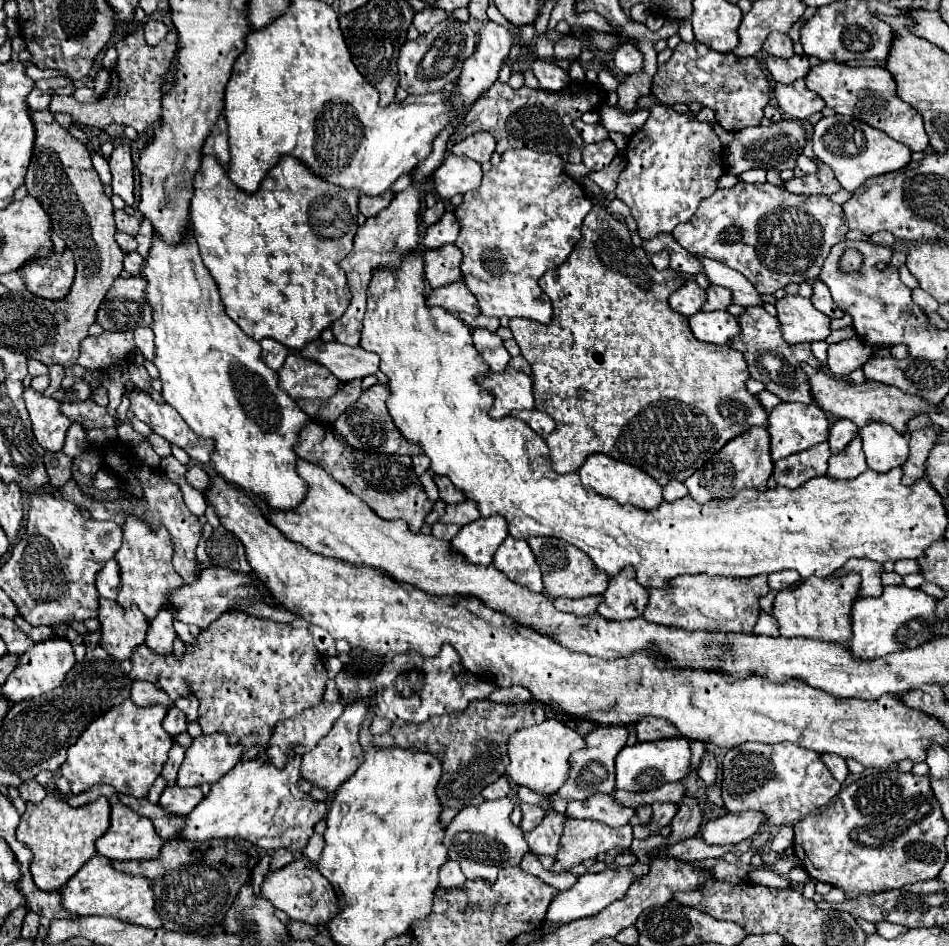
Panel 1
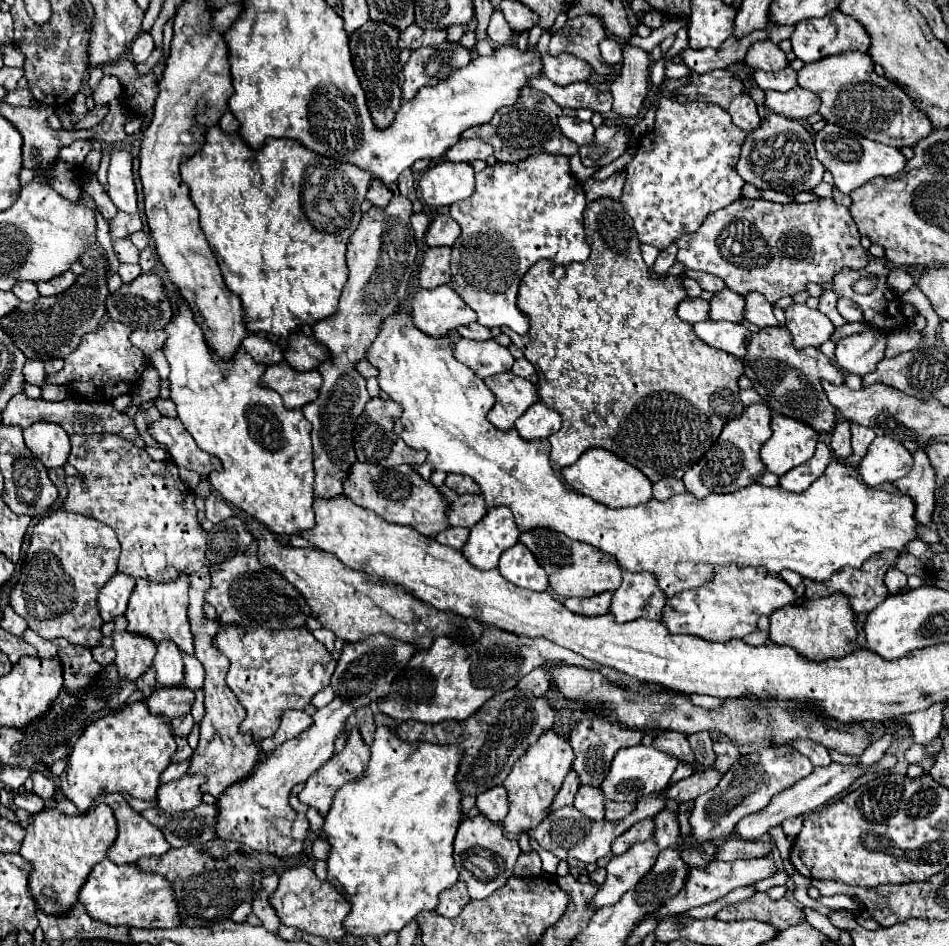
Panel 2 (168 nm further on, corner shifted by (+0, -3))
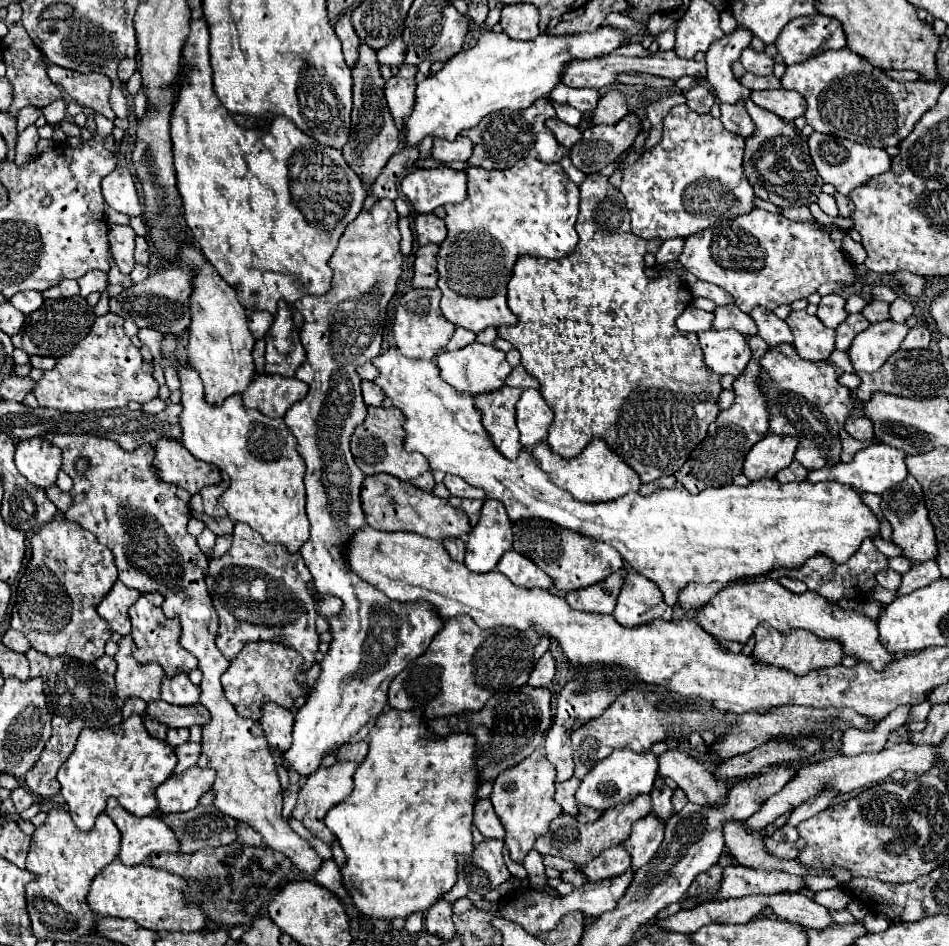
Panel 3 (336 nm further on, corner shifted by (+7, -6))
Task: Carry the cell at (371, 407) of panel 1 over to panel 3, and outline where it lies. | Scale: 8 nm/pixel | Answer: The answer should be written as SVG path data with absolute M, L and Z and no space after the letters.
M368 406L368 416L366 420L356 428L356 432L352 434L352 454L354 460L358 464L358 468L366 474L366 476L374 476L374 474L390 474L398 480L412 480L422 476L430 466L428 460L418 454L418 452L406 452L404 448L404 414L398 408L376 408L376 406Z

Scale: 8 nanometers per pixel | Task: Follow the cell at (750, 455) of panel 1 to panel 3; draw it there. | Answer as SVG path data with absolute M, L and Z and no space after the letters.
M752 336L748 338L748 344L752 348L752 360L746 368L746 372L742 376L738 376L734 380L734 404L728 410L722 410L718 414L718 418L710 424L706 438L702 440L702 444L698 444L698 448L690 454L690 458L686 460L686 464L682 468L678 468L676 478L678 482L692 494L704 490L704 488L720 488L724 484L730 484L732 478L736 474L742 472L742 464L746 454L750 452L750 448L762 440L768 430L770 430L770 414L766 408L766 396L762 396L760 390L760 358L766 354L768 344L760 338L760 336Z

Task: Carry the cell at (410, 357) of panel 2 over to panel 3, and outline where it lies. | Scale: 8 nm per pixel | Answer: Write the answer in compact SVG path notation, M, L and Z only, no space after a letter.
M388 348L384 354L376 356L374 366L380 370L380 376L374 380L396 408L406 416L404 446L408 452L420 452L428 458L432 470L442 470L446 474L456 474L474 488L482 488L488 498L500 500L506 506L510 520L520 518L546 518L556 524L582 532L600 542L614 546L628 568L650 578L664 594L668 606L678 604L678 592L688 582L728 582L738 578L762 576L774 568L796 568L816 554L824 554L834 562L846 562L862 544L864 538L874 536L880 528L874 512L860 500L858 492L846 484L838 482L790 482L778 484L776 480L756 480L748 486L728 484L722 488L706 488L698 494L690 494L686 488L658 490L650 496L640 496L638 492L626 494L618 500L606 504L586 504L574 500L570 492L558 488L546 472L538 468L532 454L522 450L518 460L504 458L492 444L488 432L480 422L480 412L474 408L474 398L468 394L456 392L450 384L440 378L440 370L432 360L412 360L398 352L398 348Z

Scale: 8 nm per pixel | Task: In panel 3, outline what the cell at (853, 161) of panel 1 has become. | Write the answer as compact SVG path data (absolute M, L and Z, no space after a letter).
M814 132L808 138L808 146L810 146L810 156L814 160L818 174L824 178L824 182L832 184L840 194L850 194L854 188L866 184L870 178L890 170L890 156L886 154L884 148L874 148L874 146L858 144L852 140L818 134L818 132Z

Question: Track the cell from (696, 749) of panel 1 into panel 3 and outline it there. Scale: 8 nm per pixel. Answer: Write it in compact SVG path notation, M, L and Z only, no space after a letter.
M650 794L646 796L638 796L636 800L628 802L628 804L616 804L614 808L608 808L606 812L602 812L602 816L596 822L590 824L580 824L574 816L570 814L562 814L558 818L552 820L550 824L550 832L544 838L536 840L536 850L544 856L560 856L566 860L572 860L580 866L584 866L586 862L590 862L592 858L596 858L602 850L610 848L610 846L618 846L622 840L626 840L632 832L632 824L636 820L640 820L642 816L646 816L648 812L652 812L652 802L650 802Z

